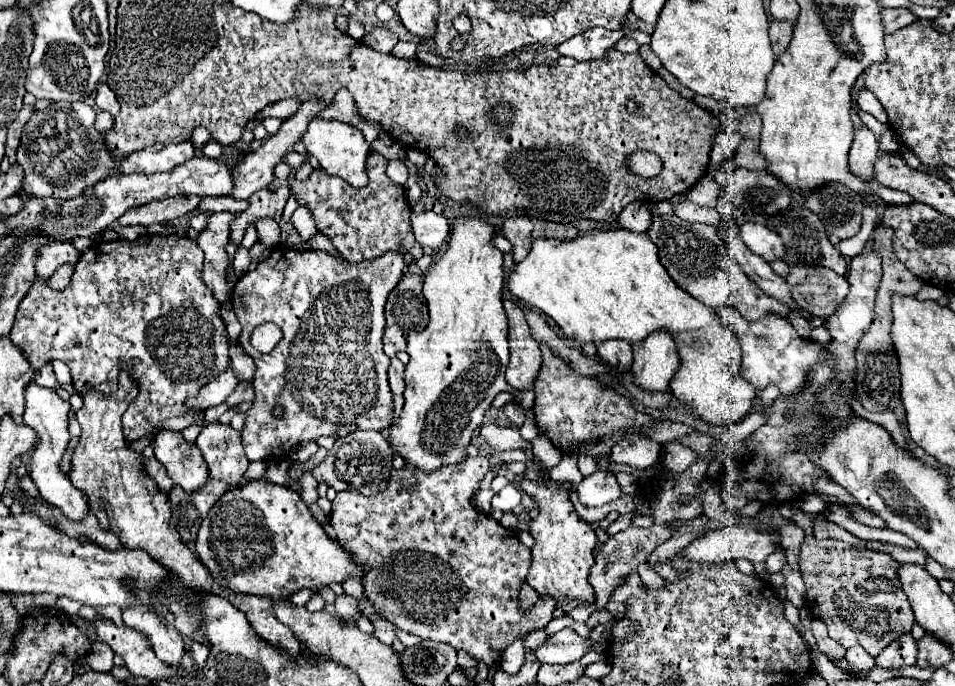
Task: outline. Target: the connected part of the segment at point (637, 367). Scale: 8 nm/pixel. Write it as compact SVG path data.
M655 332L633 344L633 356L633 384L647 392L665 392L679 364L673 336L669 332Z

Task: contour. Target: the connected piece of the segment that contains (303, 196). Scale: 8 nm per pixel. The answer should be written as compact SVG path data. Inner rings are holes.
M371 152L366 160L369 180L367 186L363 188L353 188L345 180L325 174L325 170L321 168L313 170L307 180L297 180L297 178L287 180L289 190L299 202L299 206L309 208L317 230L333 242L333 246L347 262L373 260L389 250L409 252L415 260L423 256L423 250L419 242L413 238L409 228L411 208L405 200L405 190L403 186L397 186L387 178L385 168L387 168L387 158Z

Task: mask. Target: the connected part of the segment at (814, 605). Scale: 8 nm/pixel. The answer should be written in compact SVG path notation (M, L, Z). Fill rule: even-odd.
M809 534L799 558L799 572L807 588L807 606L815 618L827 624L829 636L843 648L859 644L871 656L877 656L899 636L911 632L915 616L899 582L897 570L901 564L889 554L853 548L841 540L817 540Z

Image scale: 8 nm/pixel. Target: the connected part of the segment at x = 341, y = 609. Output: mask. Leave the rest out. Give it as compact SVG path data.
M343 594L343 596L337 598L335 610L337 610L337 614L339 614L341 618L345 618L345 620L355 620L355 618L361 614L361 612L357 610L357 600L355 600L353 596L349 596L349 594Z

